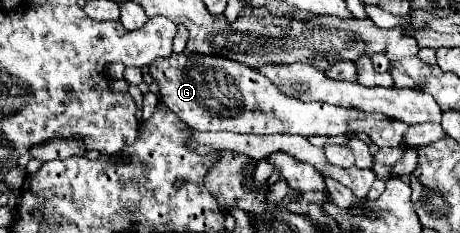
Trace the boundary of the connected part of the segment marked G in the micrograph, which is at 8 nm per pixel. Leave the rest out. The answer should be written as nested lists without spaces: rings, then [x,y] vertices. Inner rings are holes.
[[[171,54],[157,58],[147,66],[147,72],[159,86],[159,96],[165,104],[193,130],[229,130],[237,134],[301,134],[309,136],[337,136],[347,132],[363,132],[375,144],[391,144],[405,148],[403,136],[407,124],[381,114],[367,114],[359,110],[345,110],[321,102],[301,102],[285,96],[273,82],[257,70],[223,56],[207,54]]]

